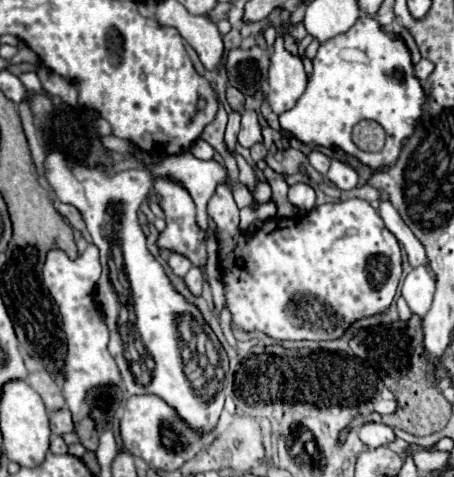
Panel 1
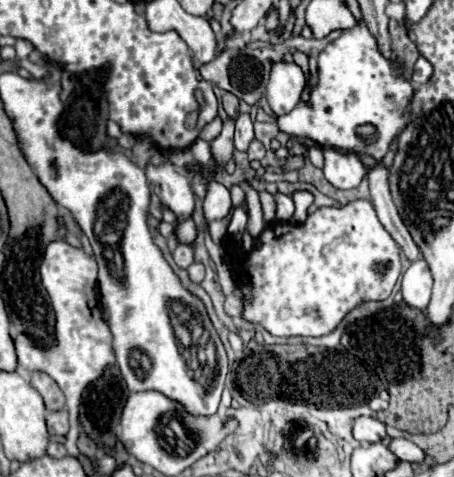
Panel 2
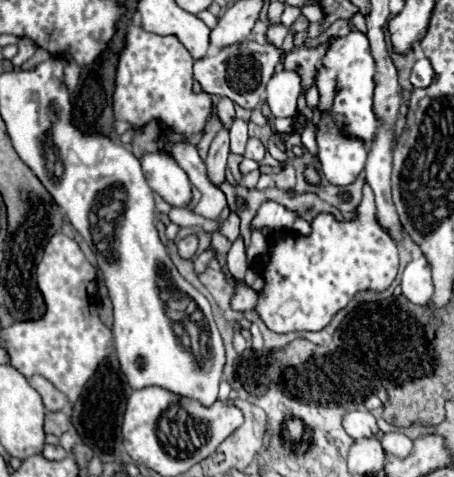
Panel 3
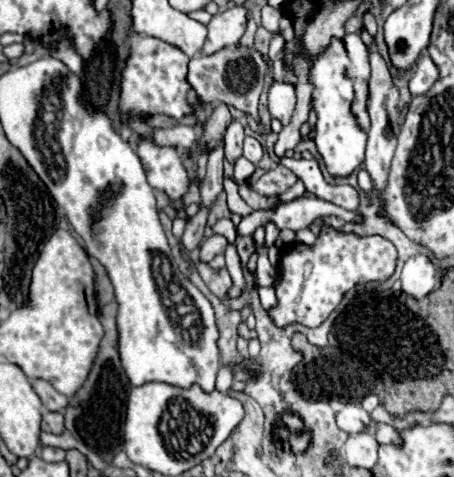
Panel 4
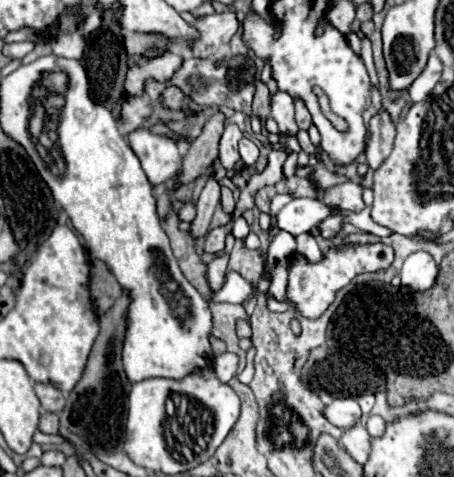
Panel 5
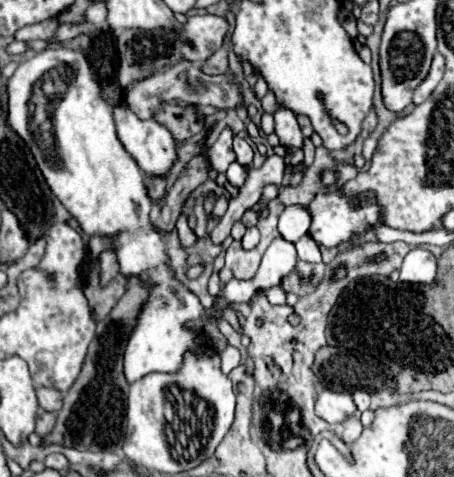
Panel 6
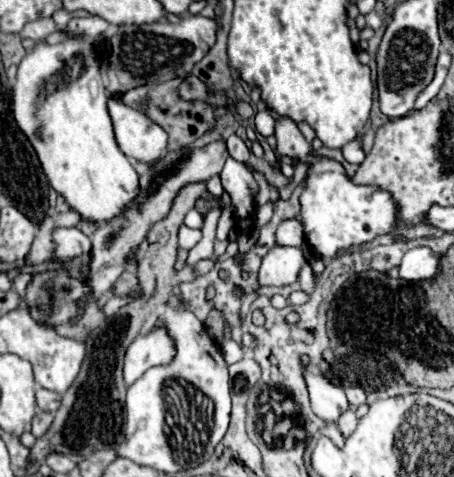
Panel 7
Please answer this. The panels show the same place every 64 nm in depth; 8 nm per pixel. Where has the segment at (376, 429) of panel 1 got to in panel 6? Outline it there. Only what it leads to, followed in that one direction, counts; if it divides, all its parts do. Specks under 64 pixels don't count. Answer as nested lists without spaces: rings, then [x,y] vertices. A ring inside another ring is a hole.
[[[322,388],[316,392],[316,414],[326,420],[328,424],[336,426],[340,424],[346,416],[352,416],[356,412],[356,406],[350,398],[348,392],[334,392],[330,388]]]

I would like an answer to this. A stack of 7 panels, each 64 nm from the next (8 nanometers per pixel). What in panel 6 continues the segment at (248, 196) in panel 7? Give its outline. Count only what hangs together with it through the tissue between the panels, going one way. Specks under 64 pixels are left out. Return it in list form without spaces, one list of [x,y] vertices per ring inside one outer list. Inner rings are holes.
[[[232,162],[232,164],[228,166],[228,170],[226,170],[226,178],[228,178],[228,182],[230,182],[232,186],[236,186],[236,188],[242,188],[242,186],[244,186],[246,176],[248,176],[246,168],[240,166],[238,162]]]

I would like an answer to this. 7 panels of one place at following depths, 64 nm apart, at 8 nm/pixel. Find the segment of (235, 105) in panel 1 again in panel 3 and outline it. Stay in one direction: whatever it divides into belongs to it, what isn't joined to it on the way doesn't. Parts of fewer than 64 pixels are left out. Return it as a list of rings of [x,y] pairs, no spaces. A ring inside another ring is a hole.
[[[222,98],[222,100],[218,102],[218,106],[216,106],[214,112],[216,112],[218,120],[222,122],[222,126],[224,126],[224,128],[230,128],[230,124],[232,124],[232,120],[234,120],[234,102],[228,100],[228,98]]]

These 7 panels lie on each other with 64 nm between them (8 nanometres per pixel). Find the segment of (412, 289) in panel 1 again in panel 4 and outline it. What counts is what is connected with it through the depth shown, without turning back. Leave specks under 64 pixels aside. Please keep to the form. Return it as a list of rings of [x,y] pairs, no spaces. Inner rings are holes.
[[[416,254],[404,264],[400,280],[402,280],[402,290],[412,298],[424,298],[436,288],[438,282],[436,268],[424,254]]]

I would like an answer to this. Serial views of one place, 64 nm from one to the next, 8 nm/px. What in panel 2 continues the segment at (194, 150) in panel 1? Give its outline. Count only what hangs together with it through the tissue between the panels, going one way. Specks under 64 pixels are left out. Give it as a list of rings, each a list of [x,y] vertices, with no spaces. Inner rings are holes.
[[[200,138],[195,140],[191,146],[191,150],[195,158],[203,164],[207,164],[212,158],[210,144]]]

